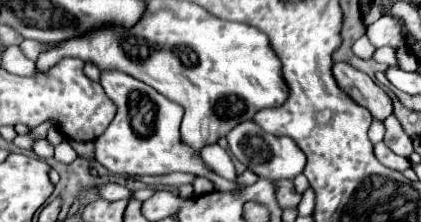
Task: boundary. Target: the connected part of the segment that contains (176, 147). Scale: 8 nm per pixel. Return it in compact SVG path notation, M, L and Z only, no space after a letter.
M103 71L101 85L107 97L117 105L115 119L95 141L95 159L103 167L111 173L123 175L167 175L173 171L187 171L211 179L217 191L237 191L231 181L207 171L201 157L193 157L193 151L183 147L179 139L179 125L183 117L181 105L169 101L147 83L121 71Z

